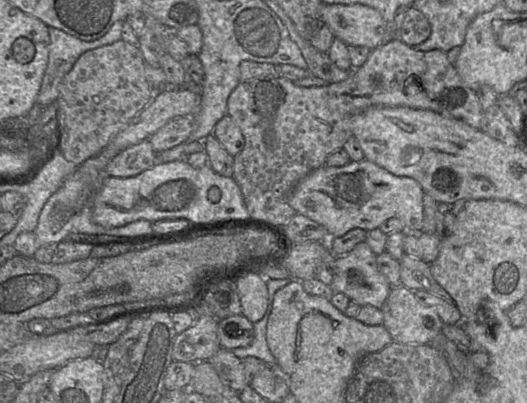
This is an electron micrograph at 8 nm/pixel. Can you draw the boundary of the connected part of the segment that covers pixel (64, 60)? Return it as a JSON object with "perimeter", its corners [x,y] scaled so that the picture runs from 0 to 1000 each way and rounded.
{"perimeter":[[[230,50],[220,52],[194,92],[176,102],[157,102],[114,72],[91,67],[95,92],[91,159],[68,258],[91,263],[104,253],[116,199],[137,171],[146,146],[163,127],[228,99],[233,57]]]}

